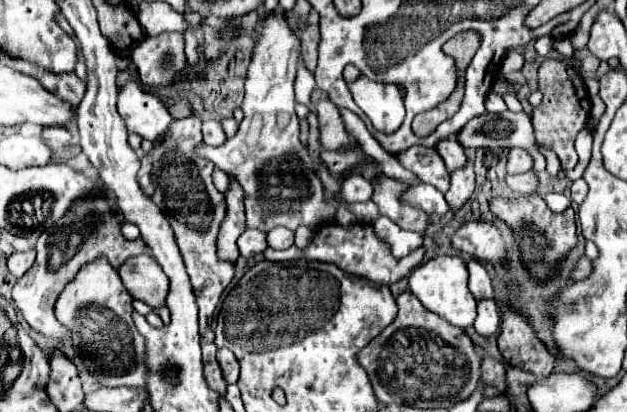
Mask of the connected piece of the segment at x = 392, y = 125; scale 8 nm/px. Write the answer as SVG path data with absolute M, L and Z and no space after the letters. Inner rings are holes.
M364 75L350 83L356 105L368 115L378 131L392 133L404 121L404 103L396 85L382 85Z

